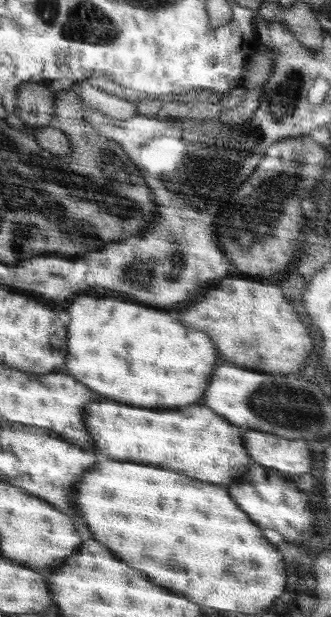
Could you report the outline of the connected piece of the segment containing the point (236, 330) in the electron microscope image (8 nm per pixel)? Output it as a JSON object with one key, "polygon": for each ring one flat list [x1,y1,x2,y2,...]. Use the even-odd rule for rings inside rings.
{"polygon":[[229,278,179,312,185,325,212,337,217,348,221,348,223,358,219,360,227,360,241,368,282,375,297,373,315,348,311,330,299,320,293,306,285,302,283,292,273,284]]}

